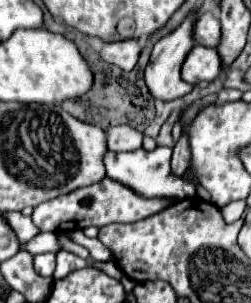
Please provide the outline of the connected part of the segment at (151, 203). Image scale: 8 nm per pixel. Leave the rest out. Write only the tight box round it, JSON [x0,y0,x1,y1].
[33,178,175,232]

